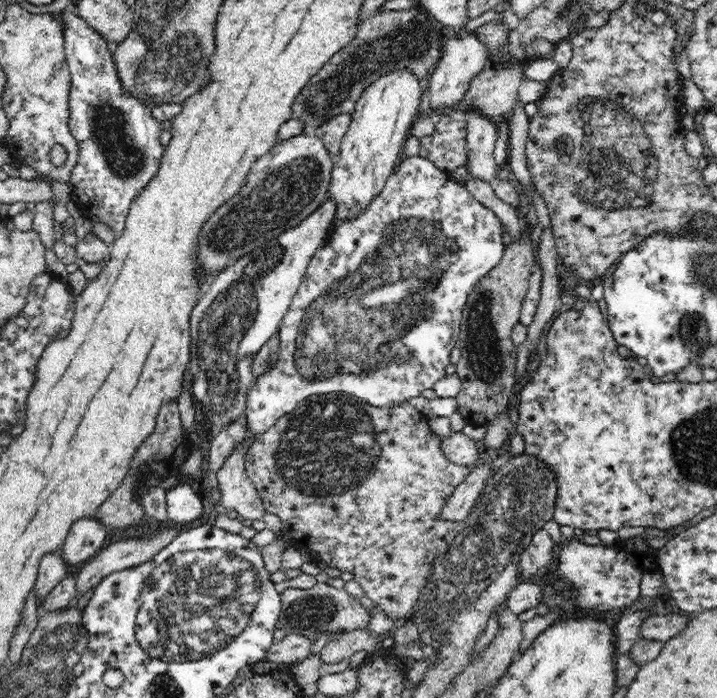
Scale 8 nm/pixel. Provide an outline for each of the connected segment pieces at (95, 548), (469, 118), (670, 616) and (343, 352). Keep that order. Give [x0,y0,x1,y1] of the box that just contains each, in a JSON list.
[[60,519,106,569],[463,108,499,182],[641,613,696,642],[245,154,507,437]]

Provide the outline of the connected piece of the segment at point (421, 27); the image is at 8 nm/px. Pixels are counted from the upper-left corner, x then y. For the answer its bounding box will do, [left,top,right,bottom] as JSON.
[292,4,448,135]

